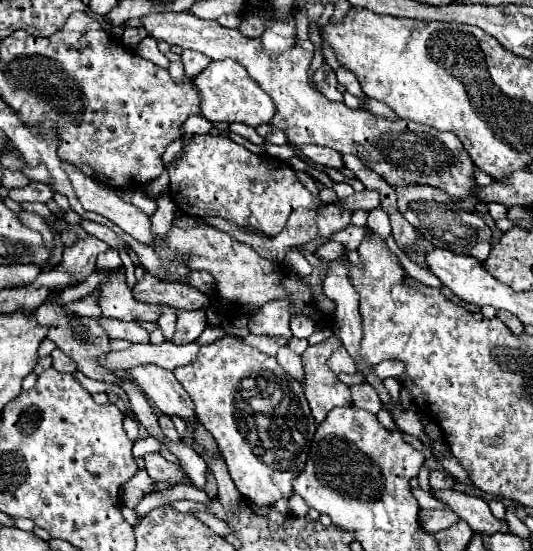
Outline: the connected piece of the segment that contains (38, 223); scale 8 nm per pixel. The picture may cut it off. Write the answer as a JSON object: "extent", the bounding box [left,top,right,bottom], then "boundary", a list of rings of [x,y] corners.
{"extent":[18,211,54,251],"boundary":[[[20,211],[20,213],[18,213],[18,217],[22,219],[22,223],[24,223],[28,229],[34,229],[34,231],[38,231],[38,233],[42,235],[42,239],[44,239],[44,247],[48,247],[48,251],[52,251],[52,249],[54,249],[54,235],[52,235],[52,231],[50,231],[48,223],[46,223],[38,213]]]}

